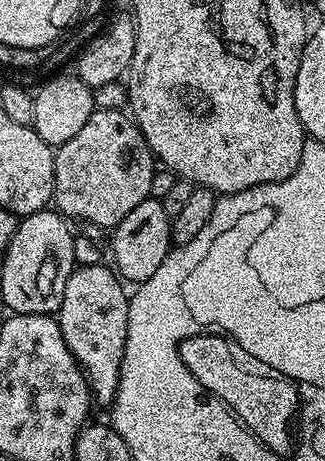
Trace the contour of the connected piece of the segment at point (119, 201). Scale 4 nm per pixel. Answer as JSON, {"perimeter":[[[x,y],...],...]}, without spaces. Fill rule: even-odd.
{"perimeter":[[[97,107],[82,129],[53,154],[52,204],[74,222],[116,227],[139,203],[150,200],[154,172],[154,155],[132,116]]]}

